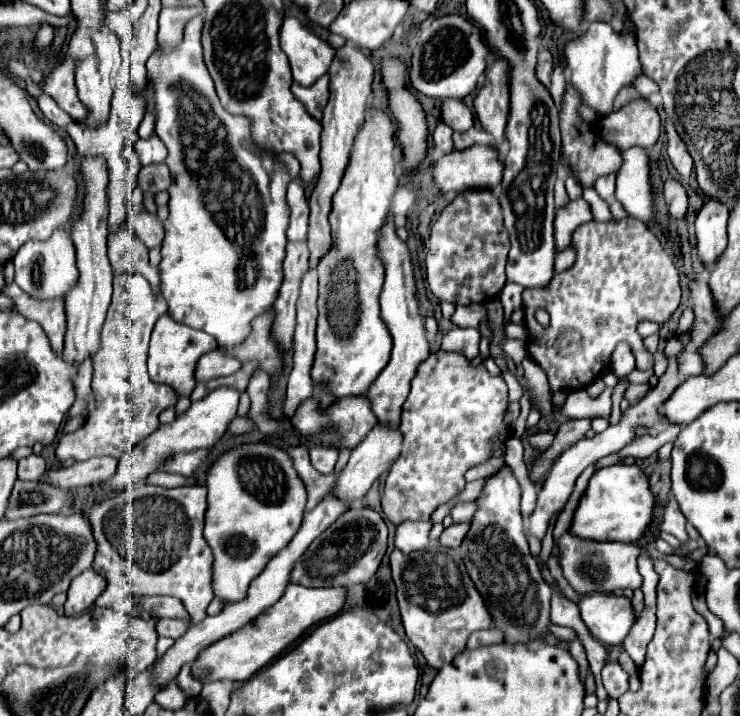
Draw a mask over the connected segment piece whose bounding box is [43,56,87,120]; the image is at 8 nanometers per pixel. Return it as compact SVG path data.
M67 56L67 60L63 64L59 64L47 78L43 84L43 92L47 92L49 96L53 96L55 100L59 100L59 106L63 106L73 120L79 120L83 116L87 116L85 106L79 102L77 98L77 90L75 90L75 80L73 80L73 70L75 64L73 60Z

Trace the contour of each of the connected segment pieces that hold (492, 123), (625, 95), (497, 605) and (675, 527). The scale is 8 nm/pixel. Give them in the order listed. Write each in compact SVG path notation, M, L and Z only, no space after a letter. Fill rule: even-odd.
M497 60L487 70L485 86L475 96L475 112L477 118L493 138L493 148L499 150L503 144L503 130L507 124L507 112L509 112L509 94L507 94L507 76L505 76L507 64L503 60Z
M633 86L621 88L621 92L617 94L617 98L615 98L615 102L613 102L613 110L619 110L623 104L627 104L627 102L633 100L633 98L639 98L639 92L637 92Z
M509 466L491 474L481 490L477 512L473 514L471 526L459 554L465 568L475 582L479 594L485 598L495 628L505 632L507 642L527 642L539 638L549 628L549 600L551 586L543 580L537 560L529 552L529 544L523 530L523 516L519 512L521 488Z
M669 496L669 502L667 502L667 506L665 506L661 530L673 534L675 538L679 538L679 540L683 540L683 542L689 540L689 536L687 536L687 532L685 532L685 516L681 514L681 510L679 510L679 506L677 506L677 500L675 500L673 496Z

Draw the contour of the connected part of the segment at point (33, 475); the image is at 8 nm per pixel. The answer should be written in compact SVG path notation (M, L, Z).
M31 454L19 460L19 470L17 470L19 480L39 480L43 474L45 474L45 460L41 456Z

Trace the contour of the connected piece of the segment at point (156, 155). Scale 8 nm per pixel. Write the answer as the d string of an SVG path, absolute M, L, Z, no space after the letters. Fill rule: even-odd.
M153 134L151 138L147 138L147 140L139 138L139 140L135 142L135 150L137 150L137 156L139 156L141 166L159 164L159 162L163 162L165 156L167 156L165 144L163 144L161 138L155 136L155 134Z

